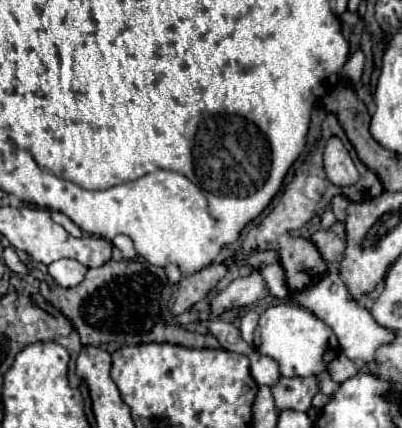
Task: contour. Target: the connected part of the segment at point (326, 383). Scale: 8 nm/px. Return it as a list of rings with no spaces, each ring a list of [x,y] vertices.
[[[322,371],[322,373],[318,375],[318,379],[320,379],[320,389],[322,389],[322,393],[328,395],[328,397],[332,397],[332,393],[336,393],[336,389],[340,387],[340,383],[336,383],[336,381],[330,379],[328,371]]]

